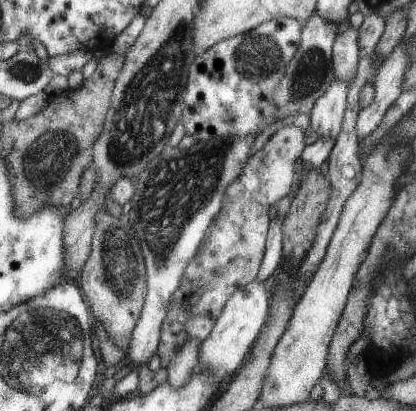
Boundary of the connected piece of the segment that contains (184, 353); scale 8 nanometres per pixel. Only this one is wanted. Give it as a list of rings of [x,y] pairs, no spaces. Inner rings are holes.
[[[190,337],[190,340],[178,349],[176,356],[172,358],[168,365],[168,377],[166,382],[172,388],[180,388],[188,382],[190,375],[198,369],[198,350],[200,350],[201,340]]]

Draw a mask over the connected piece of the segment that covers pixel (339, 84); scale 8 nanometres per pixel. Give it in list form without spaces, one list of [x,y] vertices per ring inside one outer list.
[[[334,77],[326,94],[320,96],[318,104],[311,110],[310,127],[320,138],[338,138],[343,129],[349,88],[348,82]]]

